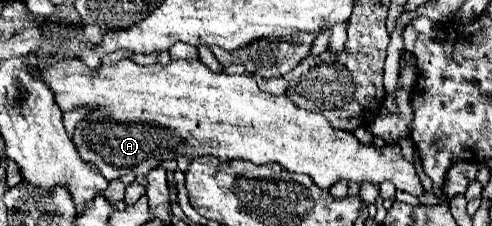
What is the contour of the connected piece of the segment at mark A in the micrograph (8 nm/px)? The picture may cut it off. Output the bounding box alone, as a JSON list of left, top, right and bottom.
[42,60,424,196]

